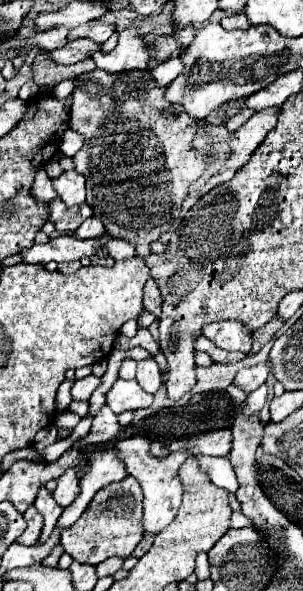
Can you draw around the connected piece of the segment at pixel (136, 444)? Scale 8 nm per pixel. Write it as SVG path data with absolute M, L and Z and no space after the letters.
M144 436L126 438L116 444L122 460L126 462L130 476L138 478L142 492L144 492L144 512L142 512L142 520L140 520L140 524L144 528L144 538L160 534L174 520L180 500L182 500L182 484L178 484L178 468L190 456L186 450L180 450L180 452L172 452L166 460L154 460L148 454L148 444L150 442Z

